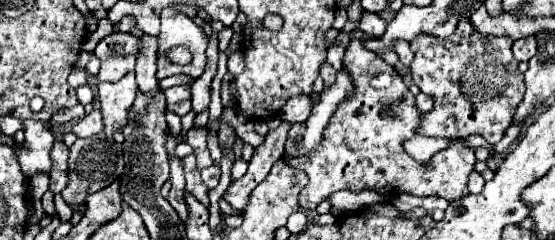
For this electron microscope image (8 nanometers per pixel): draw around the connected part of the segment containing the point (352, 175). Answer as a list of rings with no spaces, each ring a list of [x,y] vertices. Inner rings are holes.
[[[351,38],[343,66],[349,70],[353,94],[337,106],[313,154],[285,158],[289,166],[303,170],[309,176],[307,186],[299,194],[301,208],[315,210],[319,202],[339,190],[375,190],[389,198],[407,192],[413,196],[441,196],[449,202],[465,198],[469,194],[467,178],[473,172],[475,152],[461,142],[451,140],[451,148],[435,154],[427,164],[415,162],[403,150],[403,142],[415,136],[421,114],[415,108],[415,96],[409,92],[403,78],[375,52],[365,50],[359,38]],[[387,108],[395,114],[383,114]]]

